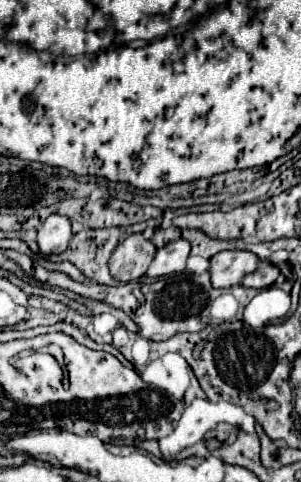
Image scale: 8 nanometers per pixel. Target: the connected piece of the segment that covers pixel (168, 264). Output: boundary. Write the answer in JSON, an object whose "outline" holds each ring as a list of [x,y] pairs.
{"outline":[[[174,240],[170,244],[166,244],[164,248],[160,248],[156,252],[154,262],[150,264],[146,276],[150,278],[158,278],[164,274],[172,274],[172,272],[182,272],[186,266],[186,258],[190,252],[190,242],[188,240]]]}

